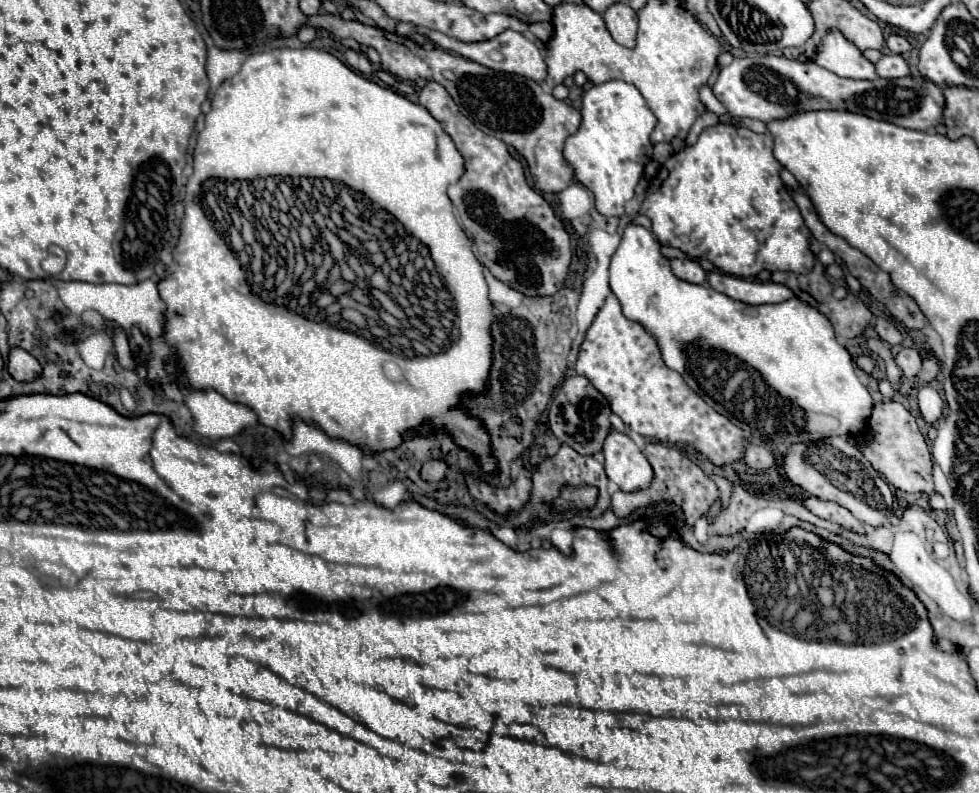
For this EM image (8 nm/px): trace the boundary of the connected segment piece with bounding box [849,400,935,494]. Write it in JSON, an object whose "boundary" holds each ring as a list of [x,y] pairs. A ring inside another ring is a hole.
{"boundary":[[[881,402],[873,408],[869,418],[869,430],[865,436],[849,438],[855,440],[857,448],[871,462],[871,466],[885,476],[885,482],[903,492],[935,492],[931,478],[931,454],[927,450],[925,438],[919,432],[915,418],[899,402]]]}

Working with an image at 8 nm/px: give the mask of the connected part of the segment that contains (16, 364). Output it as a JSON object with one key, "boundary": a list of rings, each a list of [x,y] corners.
{"boundary":[[[11,348],[7,370],[17,382],[31,382],[43,374],[39,360],[23,348]]]}

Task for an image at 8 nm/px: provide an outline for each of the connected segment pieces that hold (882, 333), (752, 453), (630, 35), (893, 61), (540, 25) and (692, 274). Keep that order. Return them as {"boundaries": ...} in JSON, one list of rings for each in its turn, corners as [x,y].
{"boundaries":[[[[877,318],[877,322],[875,322],[875,332],[879,334],[881,340],[889,342],[891,346],[897,346],[897,344],[903,342],[903,334],[901,334],[889,320],[885,320],[885,318]]],[[[751,444],[747,446],[745,450],[745,464],[753,470],[769,470],[773,464],[775,464],[775,458],[773,458],[773,452],[763,448],[763,446],[757,446],[757,444]]],[[[617,2],[617,4],[609,6],[603,14],[603,20],[605,20],[607,30],[615,42],[619,42],[627,48],[635,46],[637,14],[625,2]]],[[[887,54],[887,56],[883,56],[875,64],[875,68],[877,68],[877,74],[881,78],[901,78],[901,76],[909,76],[909,64],[899,54]]],[[[537,22],[537,24],[529,26],[529,32],[533,32],[533,36],[539,38],[541,42],[547,42],[553,34],[553,26],[551,26],[551,22]]],[[[671,260],[671,270],[679,280],[687,280],[691,284],[703,284],[707,280],[707,272],[691,260]]]]}

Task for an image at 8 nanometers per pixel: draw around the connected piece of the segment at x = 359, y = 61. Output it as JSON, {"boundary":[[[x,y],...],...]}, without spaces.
{"boundary":[[[347,50],[347,52],[345,52],[345,62],[347,62],[353,70],[357,70],[357,72],[361,72],[361,74],[371,74],[371,72],[373,72],[369,58],[367,58],[365,54],[361,54],[361,52]]]}

